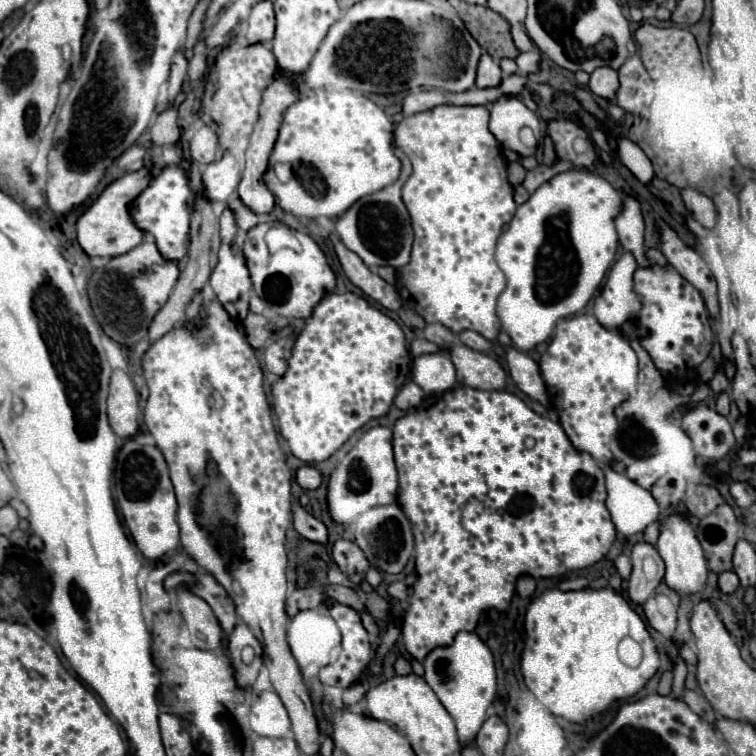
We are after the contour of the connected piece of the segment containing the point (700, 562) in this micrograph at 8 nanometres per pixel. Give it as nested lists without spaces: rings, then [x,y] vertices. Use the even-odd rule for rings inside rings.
[[[670,515],[666,521],[662,521],[660,539],[656,543],[656,549],[666,565],[664,581],[670,589],[680,591],[684,595],[694,595],[704,589],[706,577],[708,577],[708,565],[706,565],[706,559],[704,559],[704,553],[702,553],[698,539],[696,539],[694,529],[690,527],[690,523],[682,515]]]

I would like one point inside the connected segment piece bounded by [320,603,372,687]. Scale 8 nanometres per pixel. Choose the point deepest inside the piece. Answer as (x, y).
(355, 656)

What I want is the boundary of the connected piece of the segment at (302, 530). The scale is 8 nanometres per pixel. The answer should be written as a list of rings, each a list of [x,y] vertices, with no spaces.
[[[294,505],[294,529],[312,543],[328,543],[328,531],[322,521],[306,513],[300,505]]]

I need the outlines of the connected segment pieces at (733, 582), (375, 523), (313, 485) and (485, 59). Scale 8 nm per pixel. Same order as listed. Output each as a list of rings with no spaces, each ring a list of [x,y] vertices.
[[[724,571],[718,575],[718,587],[722,593],[734,593],[738,589],[738,585],[740,585],[740,581],[734,571]]]
[[[396,503],[368,509],[360,517],[354,529],[354,541],[364,551],[364,557],[370,561],[370,565],[374,565],[376,569],[384,573],[392,573],[392,575],[402,573],[408,559],[414,555],[414,537],[412,537],[410,521],[406,519],[406,515]]]
[[[302,467],[298,473],[296,473],[296,483],[304,489],[318,489],[320,487],[320,473],[314,469],[314,467]]]
[[[482,53],[480,65],[478,65],[478,77],[476,77],[476,87],[486,89],[486,87],[498,87],[502,81],[502,69],[496,63],[496,59],[488,57],[488,53]]]

